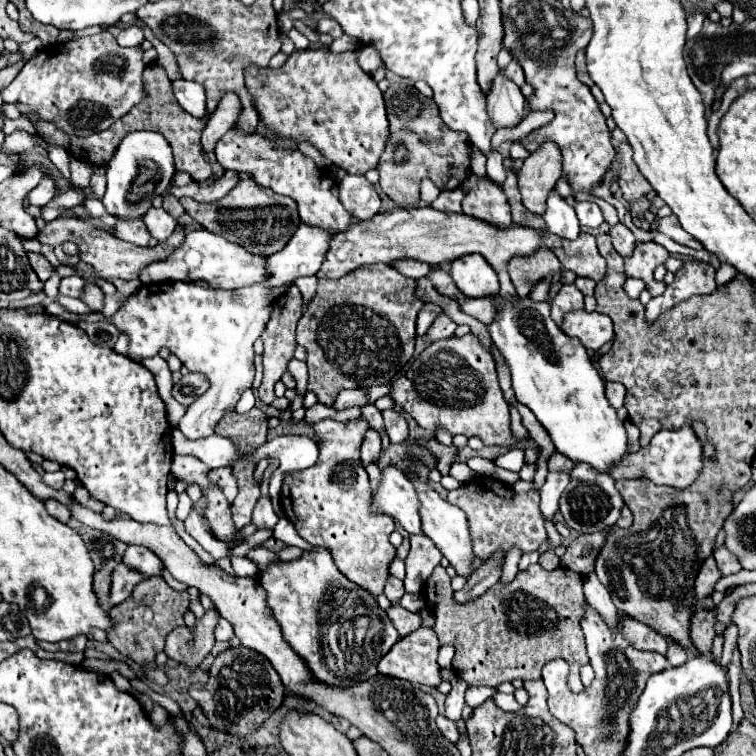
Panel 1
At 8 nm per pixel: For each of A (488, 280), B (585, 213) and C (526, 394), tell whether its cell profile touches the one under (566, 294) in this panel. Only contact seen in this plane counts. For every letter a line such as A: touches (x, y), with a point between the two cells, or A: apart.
A: apart
B: apart
C: touches (551, 317)

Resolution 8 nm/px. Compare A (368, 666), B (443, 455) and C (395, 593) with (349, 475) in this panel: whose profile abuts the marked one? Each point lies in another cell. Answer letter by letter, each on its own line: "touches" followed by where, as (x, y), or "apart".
A: touches (344, 574)
B: apart
C: touches (384, 584)

